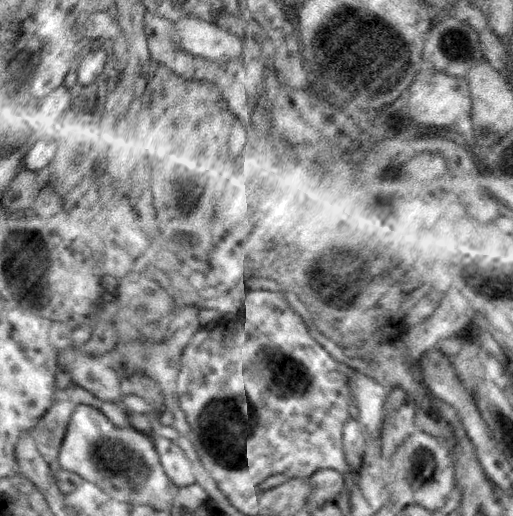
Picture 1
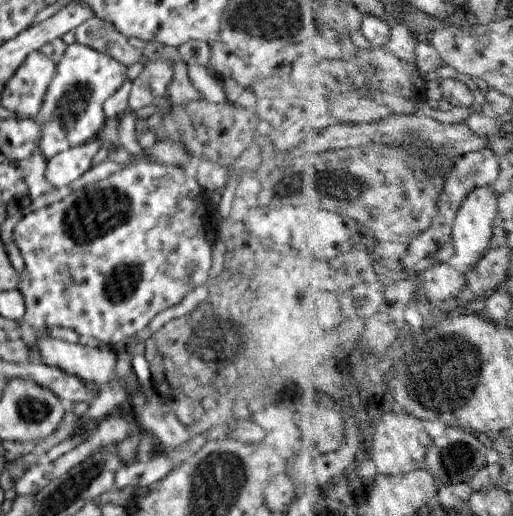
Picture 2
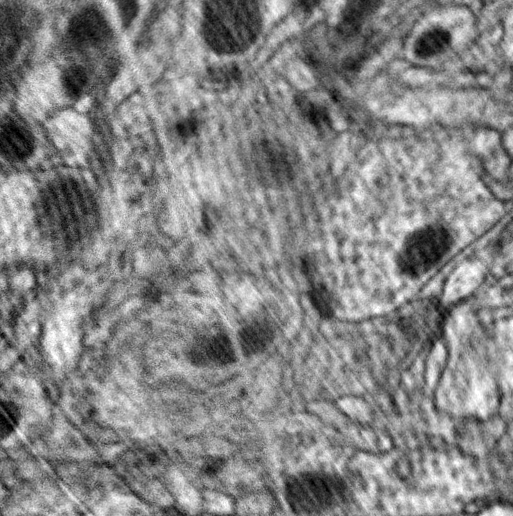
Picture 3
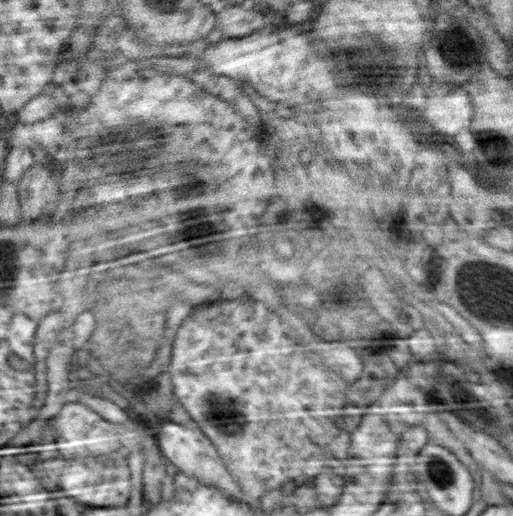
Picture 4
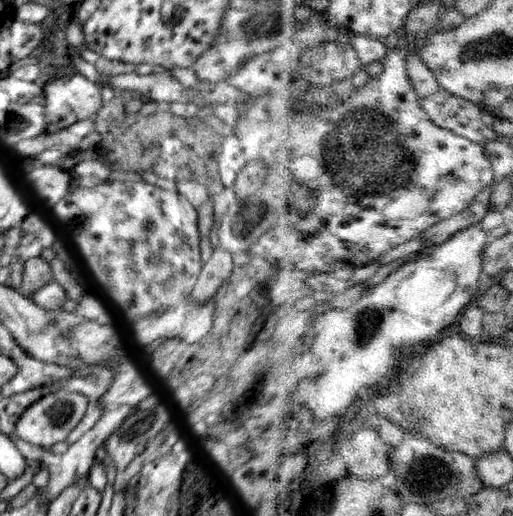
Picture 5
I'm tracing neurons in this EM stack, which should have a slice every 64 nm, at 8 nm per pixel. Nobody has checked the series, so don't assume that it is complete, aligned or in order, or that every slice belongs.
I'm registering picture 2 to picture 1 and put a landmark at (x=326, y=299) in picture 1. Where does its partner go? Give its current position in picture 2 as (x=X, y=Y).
(x=197, y=331)

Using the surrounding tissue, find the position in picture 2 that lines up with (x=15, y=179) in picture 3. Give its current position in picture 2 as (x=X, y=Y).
(x=476, y=423)

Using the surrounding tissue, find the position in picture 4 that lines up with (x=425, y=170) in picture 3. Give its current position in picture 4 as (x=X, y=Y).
(x=309, y=430)

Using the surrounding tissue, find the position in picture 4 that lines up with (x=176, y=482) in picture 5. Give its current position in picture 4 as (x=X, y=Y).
(x=505, y=330)

